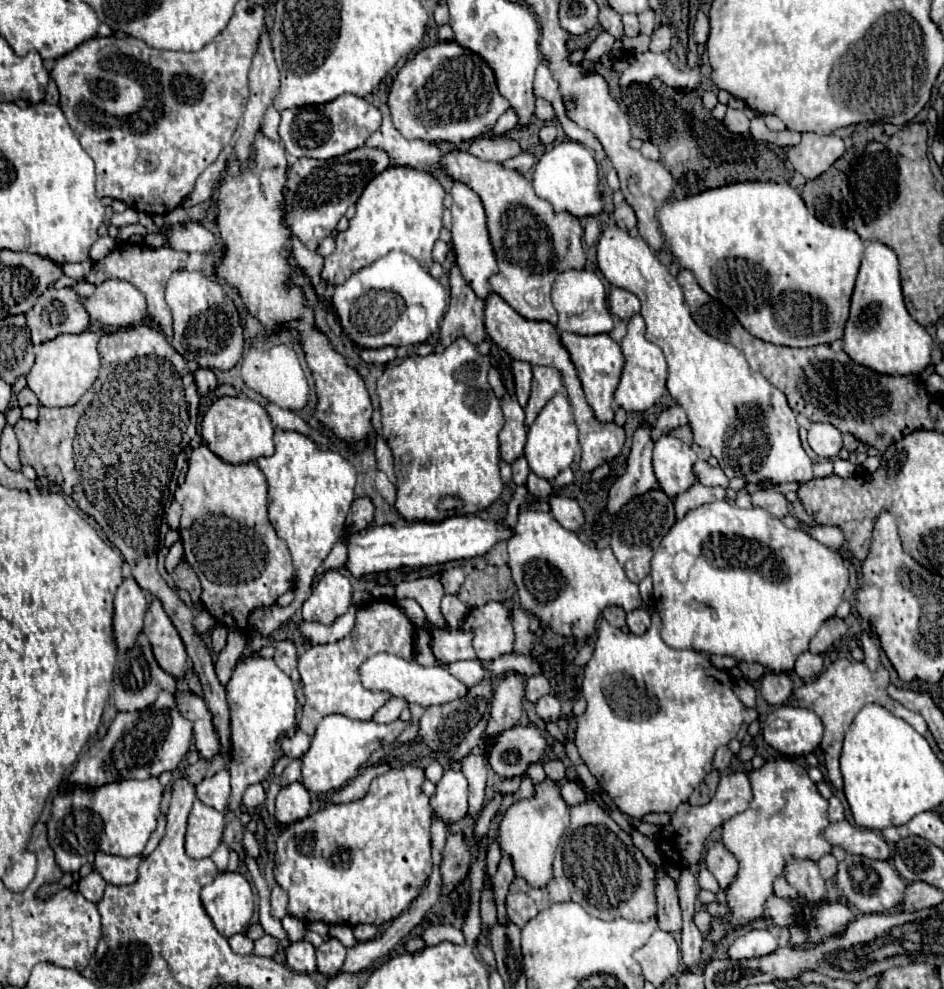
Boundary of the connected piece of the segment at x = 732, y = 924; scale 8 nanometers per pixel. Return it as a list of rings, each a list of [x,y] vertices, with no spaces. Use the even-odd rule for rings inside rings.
[[[776,758],[766,762],[760,770],[752,770],[748,778],[754,792],[752,802],[744,812],[722,824],[722,844],[736,856],[740,868],[722,898],[728,916],[714,916],[712,928],[706,934],[706,940],[712,944],[724,940],[732,930],[762,920],[764,904],[774,896],[774,880],[784,878],[784,864],[788,864],[792,856],[818,862],[820,856],[828,854],[832,848],[822,836],[824,828],[830,824],[828,802],[818,794],[804,766],[788,758]]]

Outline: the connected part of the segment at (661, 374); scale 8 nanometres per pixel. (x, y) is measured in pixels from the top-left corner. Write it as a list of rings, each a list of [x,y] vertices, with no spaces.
[[[640,314],[630,318],[628,334],[622,338],[620,348],[624,354],[624,368],[622,368],[620,384],[614,392],[614,400],[626,412],[644,412],[652,404],[656,404],[660,396],[666,392],[666,360],[660,346],[644,338],[644,320]]]

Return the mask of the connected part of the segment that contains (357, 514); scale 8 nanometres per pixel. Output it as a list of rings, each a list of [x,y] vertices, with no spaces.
[[[358,496],[346,516],[346,530],[348,532],[362,532],[374,522],[376,506],[368,496]]]

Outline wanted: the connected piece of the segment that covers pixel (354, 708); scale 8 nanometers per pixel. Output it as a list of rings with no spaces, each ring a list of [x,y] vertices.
[[[372,600],[360,606],[356,614],[354,630],[346,638],[334,644],[310,646],[298,658],[298,672],[300,672],[302,690],[304,690],[304,706],[302,706],[302,718],[298,728],[304,734],[300,734],[296,740],[296,732],[294,732],[294,736],[286,736],[282,740],[280,748],[284,756],[294,754],[302,758],[302,754],[310,746],[308,736],[314,734],[320,720],[328,714],[344,714],[352,720],[372,720],[374,712],[380,710],[390,696],[386,692],[366,690],[356,674],[356,666],[360,666],[366,660],[366,656],[372,656],[378,652],[390,652],[406,660],[412,660],[414,656],[414,624],[400,612],[400,608],[394,602],[386,602],[386,600]]]

